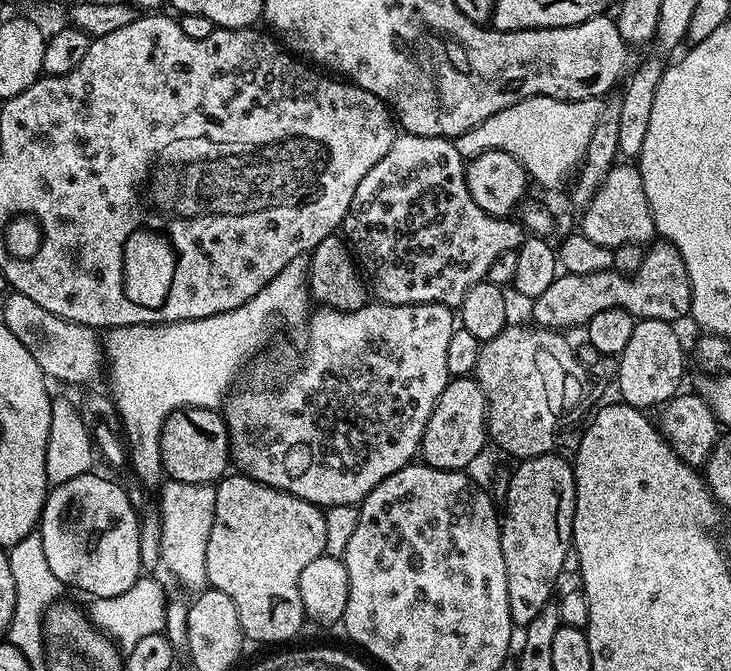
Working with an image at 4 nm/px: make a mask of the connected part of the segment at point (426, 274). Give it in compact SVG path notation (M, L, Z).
M397 135L390 150L382 154L382 162L354 190L354 202L350 202L342 232L363 275L370 281L371 295L379 303L445 304L447 308L459 309L468 291L487 277L490 262L498 254L516 251L526 239L523 223L491 216L474 202L464 178L465 157L460 157L452 144L455 143L451 139L442 136Z

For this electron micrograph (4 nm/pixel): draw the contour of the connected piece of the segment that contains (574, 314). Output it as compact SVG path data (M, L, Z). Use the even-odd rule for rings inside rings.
M671 242L659 243L653 243L651 245L653 248L649 247L645 251L644 261L638 266L638 270L631 275L615 270L596 274L557 275L556 280L550 282L550 286L546 286L546 290L542 290L542 294L531 301L533 318L544 328L567 330L566 328L570 327L571 324L587 325L588 320L594 318L594 314L611 308L621 308L641 320L677 322L676 320L682 319L683 316L687 317L692 311L692 287L686 270L686 262L682 258L682 254L676 249L675 244Z

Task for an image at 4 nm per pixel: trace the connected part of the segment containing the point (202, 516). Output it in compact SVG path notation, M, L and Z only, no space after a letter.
M169 479L159 489L158 533L160 532L160 560L180 584L200 590L208 584L206 574L206 542L214 522L216 488L212 484L195 484Z

